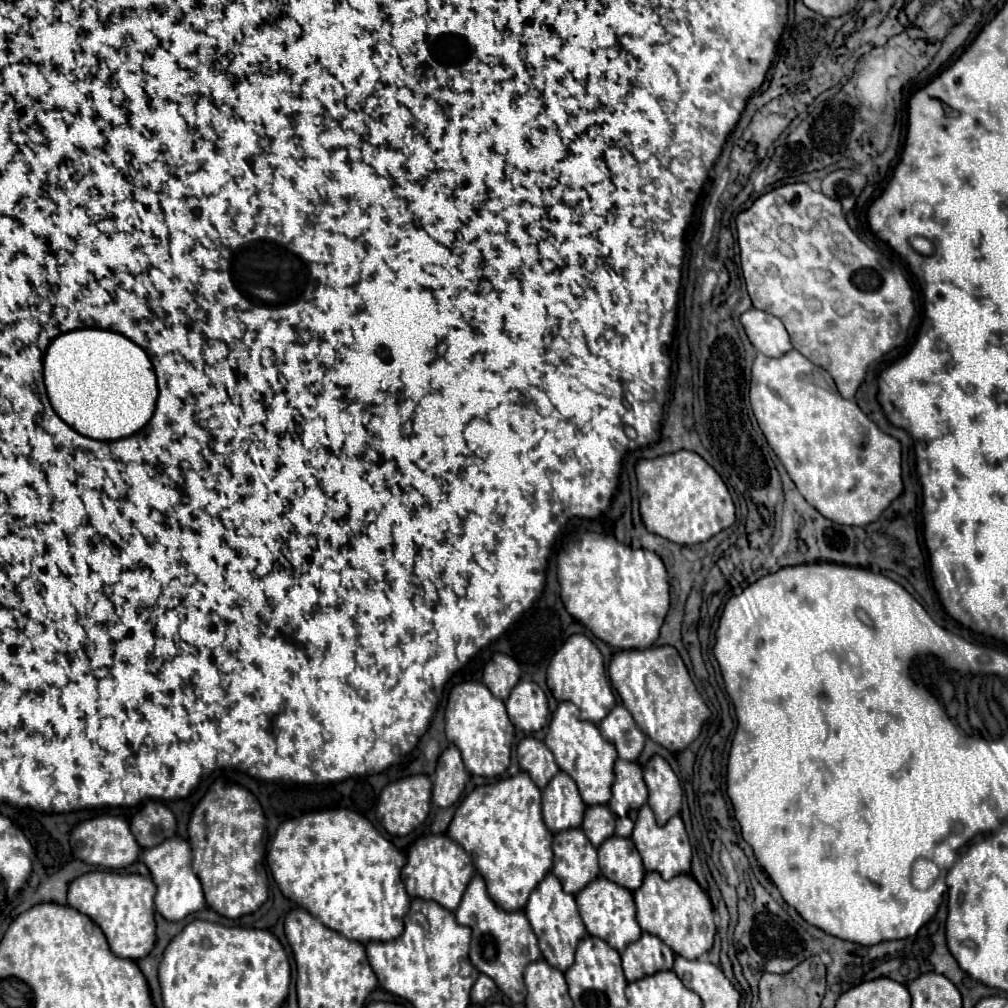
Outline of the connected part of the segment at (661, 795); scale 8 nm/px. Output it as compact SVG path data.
M653 754L643 766L643 776L649 788L647 804L651 806L657 824L665 824L671 816L679 814L681 810L683 790L679 786L679 778L675 776L667 760L663 760L657 754Z

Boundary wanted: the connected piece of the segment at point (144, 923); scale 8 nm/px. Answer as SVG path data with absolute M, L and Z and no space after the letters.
M107 870L87 872L69 886L69 906L87 914L105 934L111 950L129 960L147 956L155 944L155 882L141 874L119 874Z

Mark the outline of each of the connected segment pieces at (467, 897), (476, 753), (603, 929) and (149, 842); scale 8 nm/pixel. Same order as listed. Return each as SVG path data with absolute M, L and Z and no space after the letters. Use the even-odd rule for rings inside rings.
M475 874L471 884L467 886L467 892L463 894L463 900L459 908L455 910L455 918L459 924L469 926L473 930L471 936L471 962L473 966L491 976L495 984L511 998L511 1002L523 1002L525 1000L525 984L523 984L523 970L531 960L539 960L541 952L537 946L537 938L531 932L531 926L527 924L527 916L523 916L521 910L507 912L499 908L487 894L487 886L483 876Z
M461 682L451 688L445 710L445 734L461 750L467 772L493 778L509 768L515 728L507 718L503 700L495 698L483 682Z
M597 876L579 894L575 894L575 900L579 904L579 914L583 916L587 932L591 936L607 940L607 944L611 944L611 948L623 952L623 948L627 944L631 944L631 940L637 940L641 936L641 928L635 920L633 894L627 888L607 880L605 876Z
M147 800L131 818L131 832L141 848L151 848L175 836L177 824L173 812L159 800Z

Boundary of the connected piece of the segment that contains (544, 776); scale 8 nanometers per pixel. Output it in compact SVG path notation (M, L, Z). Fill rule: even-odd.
M527 736L517 746L517 758L521 768L531 776L531 780L537 784L537 788L545 788L551 776L559 772L559 766L555 764L555 758L551 750L537 738Z

